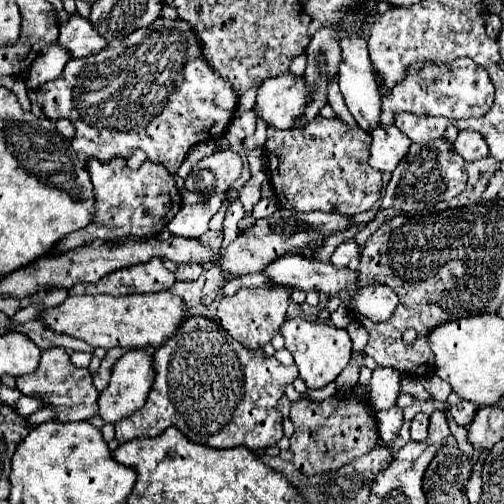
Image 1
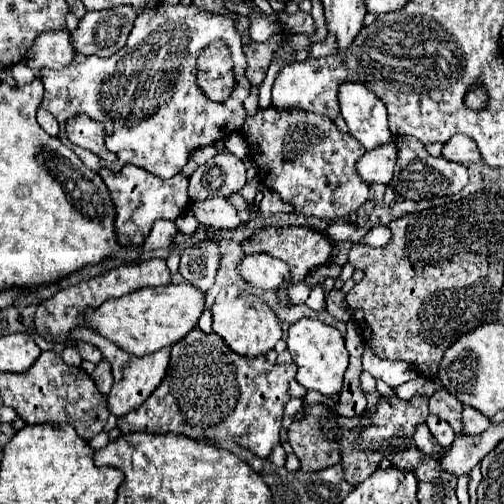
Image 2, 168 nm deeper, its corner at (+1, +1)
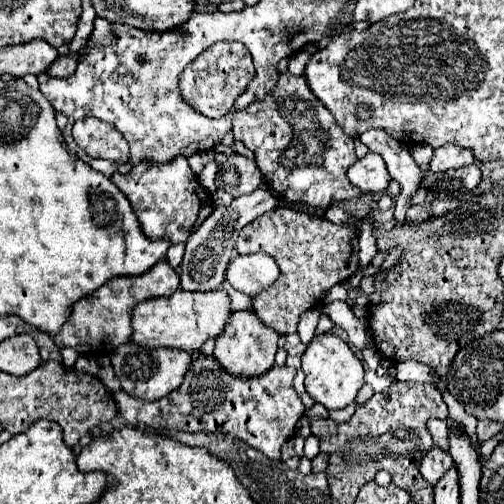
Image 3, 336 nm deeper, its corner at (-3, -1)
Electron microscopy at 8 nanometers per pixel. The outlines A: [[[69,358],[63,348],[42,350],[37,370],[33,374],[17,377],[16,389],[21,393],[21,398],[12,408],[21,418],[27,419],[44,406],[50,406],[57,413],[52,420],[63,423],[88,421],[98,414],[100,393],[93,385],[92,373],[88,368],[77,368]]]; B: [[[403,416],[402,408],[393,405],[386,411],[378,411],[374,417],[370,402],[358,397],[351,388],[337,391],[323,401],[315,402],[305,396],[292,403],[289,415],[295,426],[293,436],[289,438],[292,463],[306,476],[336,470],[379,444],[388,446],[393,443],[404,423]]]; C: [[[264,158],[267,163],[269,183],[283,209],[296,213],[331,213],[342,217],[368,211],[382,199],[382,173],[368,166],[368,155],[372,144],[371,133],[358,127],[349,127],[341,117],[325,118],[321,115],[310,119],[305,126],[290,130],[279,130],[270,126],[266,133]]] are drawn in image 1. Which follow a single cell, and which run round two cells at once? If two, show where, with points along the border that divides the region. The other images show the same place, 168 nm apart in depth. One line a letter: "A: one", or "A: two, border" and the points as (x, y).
A: two, border (21, 395), (37, 396), (44, 405)
B: two, border (375, 416), (377, 430), (381, 443)
C: one

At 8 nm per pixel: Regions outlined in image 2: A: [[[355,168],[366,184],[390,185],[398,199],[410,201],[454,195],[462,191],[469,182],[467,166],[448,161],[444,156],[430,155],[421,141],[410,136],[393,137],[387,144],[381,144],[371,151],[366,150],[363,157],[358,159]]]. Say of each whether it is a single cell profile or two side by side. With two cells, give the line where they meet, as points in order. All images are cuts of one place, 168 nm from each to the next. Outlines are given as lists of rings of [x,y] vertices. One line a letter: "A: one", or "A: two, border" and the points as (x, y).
A: two, border (396, 137), (396, 159), (389, 184)

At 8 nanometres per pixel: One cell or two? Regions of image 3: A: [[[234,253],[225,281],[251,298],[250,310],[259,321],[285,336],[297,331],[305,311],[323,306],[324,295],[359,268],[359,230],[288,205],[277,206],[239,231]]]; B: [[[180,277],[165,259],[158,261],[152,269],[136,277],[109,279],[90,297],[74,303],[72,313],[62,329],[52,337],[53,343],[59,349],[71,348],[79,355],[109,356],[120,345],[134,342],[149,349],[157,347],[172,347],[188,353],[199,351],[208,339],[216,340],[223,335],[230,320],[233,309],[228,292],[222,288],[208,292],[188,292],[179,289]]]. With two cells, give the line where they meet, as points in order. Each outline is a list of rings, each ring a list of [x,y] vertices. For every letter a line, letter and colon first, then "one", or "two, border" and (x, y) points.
A: two, border (236, 254), (258, 251), (266, 252), (277, 265), (278, 274), (275, 280), (251, 298)
B: two, border (178, 289), (168, 297), (156, 296), (144, 300), (131, 311), (131, 341)

